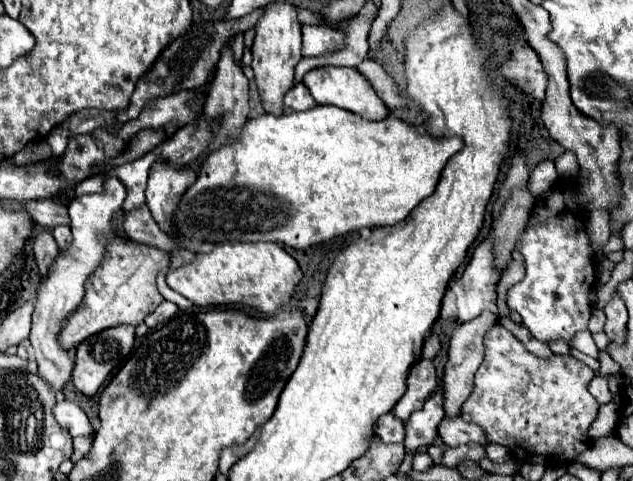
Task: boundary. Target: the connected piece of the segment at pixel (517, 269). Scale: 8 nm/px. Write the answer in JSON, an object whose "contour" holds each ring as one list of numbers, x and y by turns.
{"contour":[[518,243,512,252,512,261,508,264,507,268,501,277,501,281,497,287,497,306,499,308,499,315,501,318,509,317,509,308,506,305,506,295,508,288,511,288,516,283,523,280,525,275,524,259,519,253]]}

